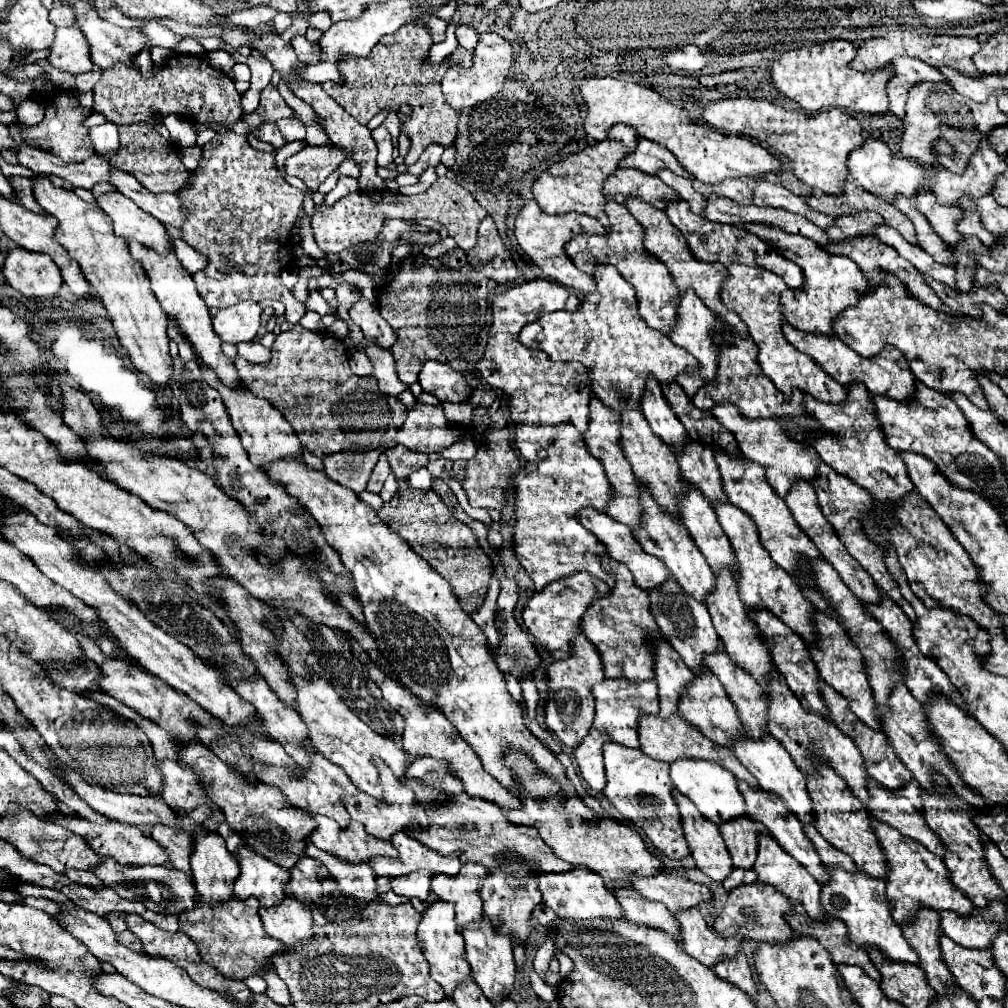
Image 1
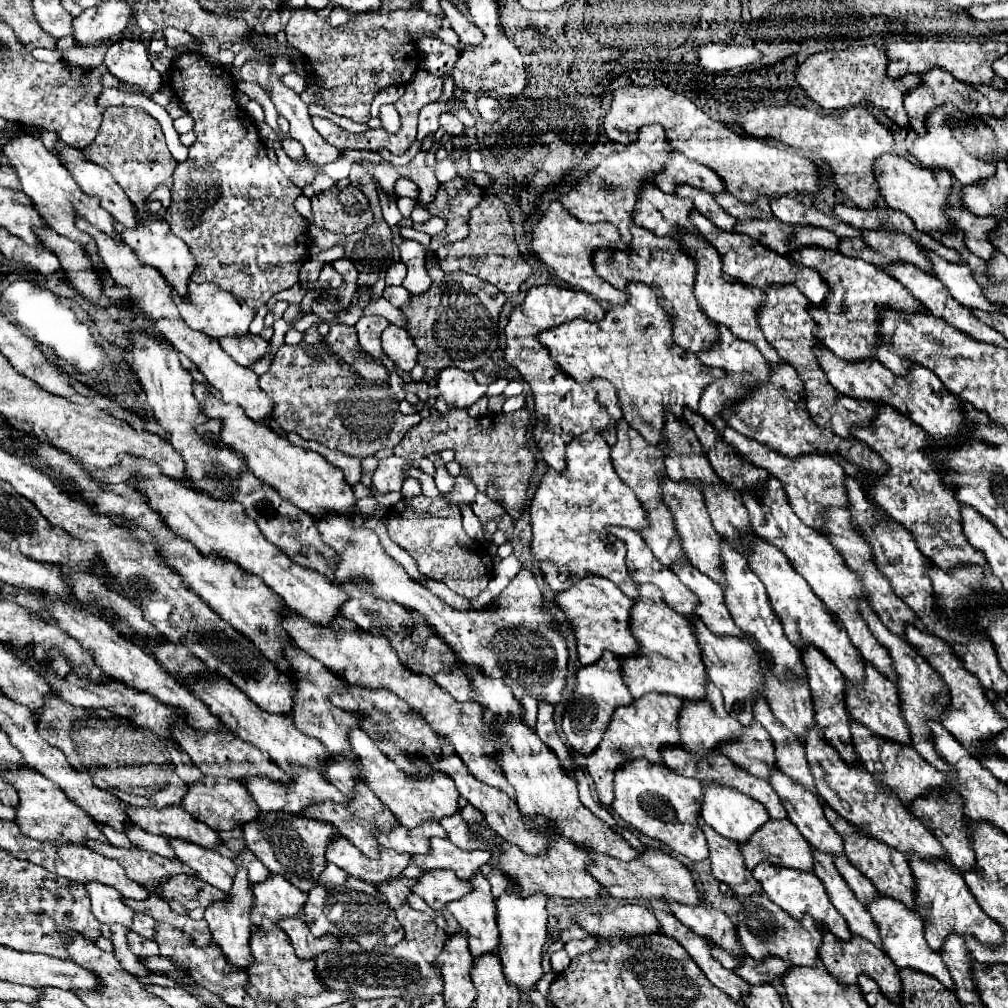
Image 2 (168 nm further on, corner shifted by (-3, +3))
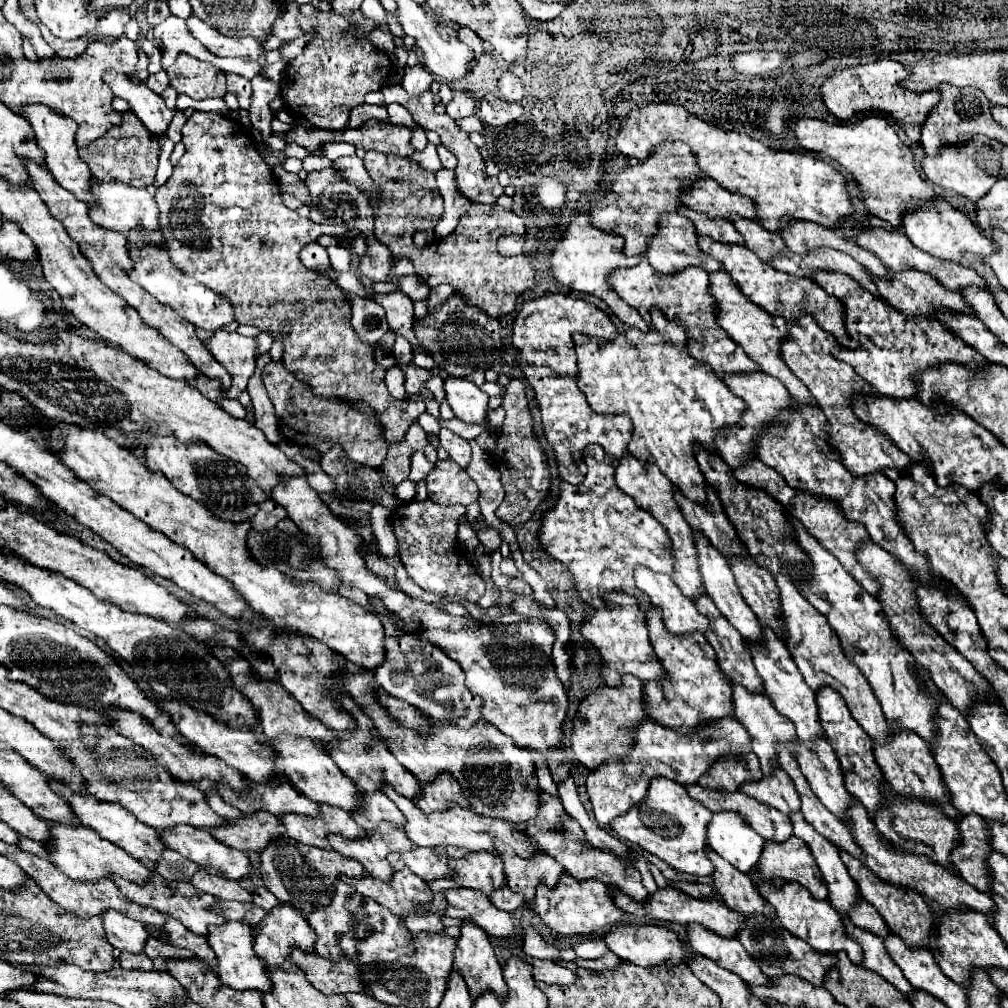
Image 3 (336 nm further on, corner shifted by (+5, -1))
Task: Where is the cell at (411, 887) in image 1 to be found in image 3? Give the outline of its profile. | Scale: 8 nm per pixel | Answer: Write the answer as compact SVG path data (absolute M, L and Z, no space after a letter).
M469 888L447 890L445 898L449 908L445 910L447 916L453 918L471 918L479 928L497 936L497 938L515 938L521 940L519 930L513 924L509 912L497 910L487 896L481 892L471 892Z

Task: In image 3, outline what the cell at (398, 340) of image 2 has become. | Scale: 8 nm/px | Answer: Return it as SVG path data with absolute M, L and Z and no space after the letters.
M399 364L399 368L401 368L403 374L405 374L405 390L407 390L407 396L409 396L409 398L411 398L411 396L421 396L421 392L427 390L427 388L425 388L425 382L431 378L431 372L423 370L423 368L415 366L415 364L409 364L409 366Z

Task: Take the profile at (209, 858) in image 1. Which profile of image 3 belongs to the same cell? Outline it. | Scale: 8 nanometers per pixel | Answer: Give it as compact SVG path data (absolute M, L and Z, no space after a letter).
M227 922L223 924L223 928L215 928L215 932L211 932L211 936L207 938L213 952L217 954L219 960L219 978L225 986L233 988L233 990L259 990L259 992L271 992L273 984L267 976L267 964L263 964L263 960L259 960L259 956L253 950L253 932L251 928L247 928L245 924L235 924L235 922Z

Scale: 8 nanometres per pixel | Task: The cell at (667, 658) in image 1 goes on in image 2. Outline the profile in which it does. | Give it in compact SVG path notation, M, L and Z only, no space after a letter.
M705 680L705 698L699 700L683 700L679 708L679 734L687 748L693 752L707 752L707 748L717 748L721 740L731 740L731 736L739 736L739 728L743 728L735 718L731 718L723 706L723 696L715 688L715 684Z

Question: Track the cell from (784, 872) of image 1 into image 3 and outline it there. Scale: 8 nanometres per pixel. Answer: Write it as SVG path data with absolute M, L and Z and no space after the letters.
M787 882L787 888L783 888L783 892L775 892L775 888L767 888L767 884L759 886L761 896L775 906L775 912L781 920L781 924L797 938L805 940L813 950L817 952L825 952L825 954L835 954L835 952L847 952L847 956L851 958L853 964L863 964L863 950L857 942L853 942L847 934L847 928L839 916L839 912L835 912L835 908L831 908L831 904L827 900L815 900L801 884L797 882Z

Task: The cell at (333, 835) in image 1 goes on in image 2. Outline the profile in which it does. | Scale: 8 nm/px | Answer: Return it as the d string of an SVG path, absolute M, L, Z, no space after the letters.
M337 834L327 844L325 858L327 862L333 862L335 866L343 868L349 876L357 876L365 882L379 884L391 876L401 876L401 872L407 868L411 860L411 854L401 854L379 846L379 858L369 858L363 852L359 852L359 848L355 848L349 840Z

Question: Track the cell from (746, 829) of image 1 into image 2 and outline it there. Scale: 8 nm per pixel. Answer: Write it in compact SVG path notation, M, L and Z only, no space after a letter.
M767 820L747 842L739 844L739 852L747 870L763 860L799 870L813 868L813 850L789 820Z

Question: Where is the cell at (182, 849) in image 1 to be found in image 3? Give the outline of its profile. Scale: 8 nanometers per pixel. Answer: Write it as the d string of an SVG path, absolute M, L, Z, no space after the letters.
M199 870L195 876L193 876L193 886L203 890L203 892L209 892L213 896L217 896L219 900L237 900L237 902L251 902L253 900L253 894L247 892L239 882L233 882L233 880L223 880L219 876L211 876L203 870Z

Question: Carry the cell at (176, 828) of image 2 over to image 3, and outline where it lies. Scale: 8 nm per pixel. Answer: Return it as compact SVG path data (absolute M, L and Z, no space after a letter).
M179 826L179 828L175 828L175 832L163 832L161 836L163 836L163 842L171 850L183 854L187 860L199 864L205 872L209 872L213 876L223 876L227 880L243 880L243 878L253 876L253 866L249 862L249 856L241 850L235 850L235 848L229 848L229 846L221 844L219 840L215 840L211 836L211 832L203 832L201 828L183 828L183 826Z

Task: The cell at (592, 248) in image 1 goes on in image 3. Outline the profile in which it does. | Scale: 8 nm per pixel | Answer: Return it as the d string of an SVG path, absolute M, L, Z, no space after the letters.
M641 258L641 264L635 268L615 270L611 274L611 286L615 286L615 292L629 306L633 306L647 322L649 308L659 308L667 320L681 324L687 330L691 356L695 356L703 364L709 364L721 380L725 378L725 374L743 374L759 370L759 366L739 348L739 344L735 344L729 334L717 324L717 302L709 294L709 274L705 270L685 268L675 276L663 276L661 272L655 272L655 268L651 268L645 258Z

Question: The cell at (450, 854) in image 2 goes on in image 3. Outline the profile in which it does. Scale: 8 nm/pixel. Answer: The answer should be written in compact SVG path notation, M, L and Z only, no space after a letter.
M471 852L463 860L457 860L455 866L455 882L465 888L479 890L489 896L493 890L507 884L503 862L499 854L489 852Z

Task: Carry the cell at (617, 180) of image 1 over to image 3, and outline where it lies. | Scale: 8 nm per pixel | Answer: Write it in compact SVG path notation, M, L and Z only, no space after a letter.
M673 212L671 216L667 216L667 220L663 220L663 232L659 232L659 236L655 236L655 240L651 240L651 246L649 246L649 252L647 252L647 260L649 264L665 274L665 276L673 276L681 270L685 270L687 266L697 266L697 268L703 268L705 272L719 272L723 270L721 262L713 260L711 256L707 256L699 246L697 246L697 236L695 236L695 226L685 218L685 216L679 216L677 212Z

